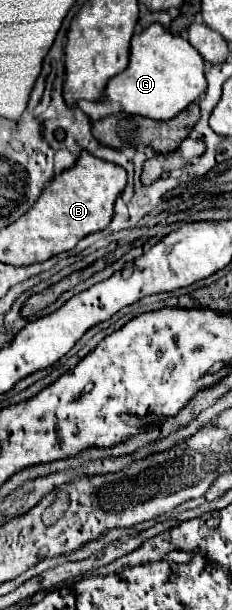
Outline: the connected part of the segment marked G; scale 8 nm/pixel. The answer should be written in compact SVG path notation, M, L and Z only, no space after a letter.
M160 24L148 26L142 34L134 34L128 68L114 76L104 92L104 102L120 102L124 112L146 116L152 120L168 120L196 102L206 92L204 60L182 36L170 34Z

